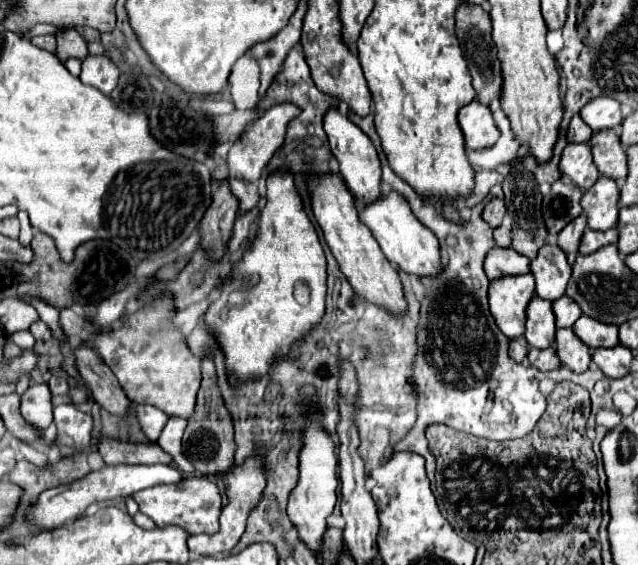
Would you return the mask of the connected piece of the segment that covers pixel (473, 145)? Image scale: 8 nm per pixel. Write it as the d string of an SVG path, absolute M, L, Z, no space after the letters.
M474 99L472 103L460 109L458 123L462 127L468 151L492 147L500 137L500 131L490 107L482 105L478 99Z

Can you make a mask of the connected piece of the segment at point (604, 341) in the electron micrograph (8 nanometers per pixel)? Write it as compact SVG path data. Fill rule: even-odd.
M582 315L572 329L592 349L616 347L620 343L618 341L618 327L612 327L610 323L600 323L588 315Z

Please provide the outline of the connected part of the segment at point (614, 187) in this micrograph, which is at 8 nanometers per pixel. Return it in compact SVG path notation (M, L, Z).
M600 177L590 191L584 193L584 213L588 217L588 227L596 231L612 229L618 225L620 213L620 187L616 181Z

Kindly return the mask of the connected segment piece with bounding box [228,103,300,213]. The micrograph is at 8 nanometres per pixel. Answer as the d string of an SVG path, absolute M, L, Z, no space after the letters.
M278 103L276 107L268 109L266 113L262 113L248 131L244 131L240 135L240 139L232 145L230 153L228 153L228 163L230 163L230 187L232 193L240 199L240 213L250 211L258 205L260 201L260 193L258 193L258 181L262 177L262 169L268 165L268 161L272 159L272 155L278 151L278 147L284 143L286 137L286 129L290 125L290 121L300 115L300 107L292 105L292 103Z

